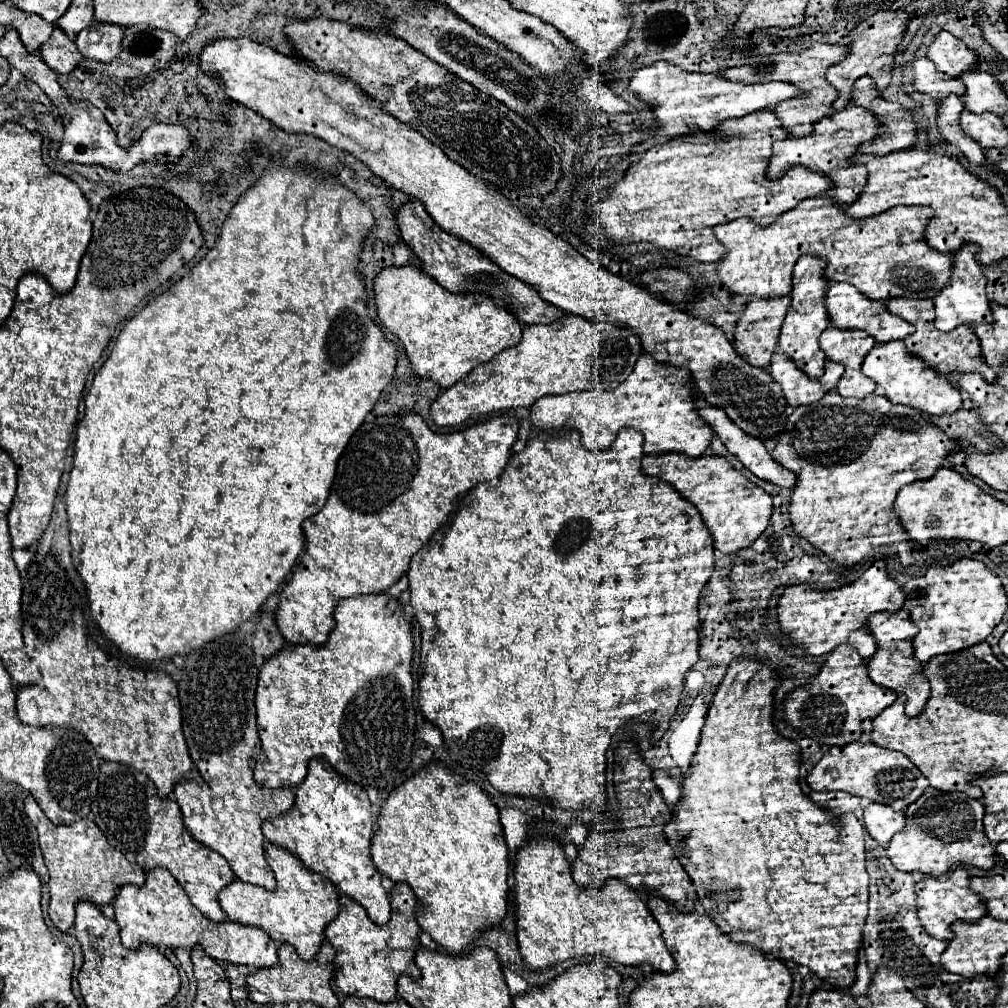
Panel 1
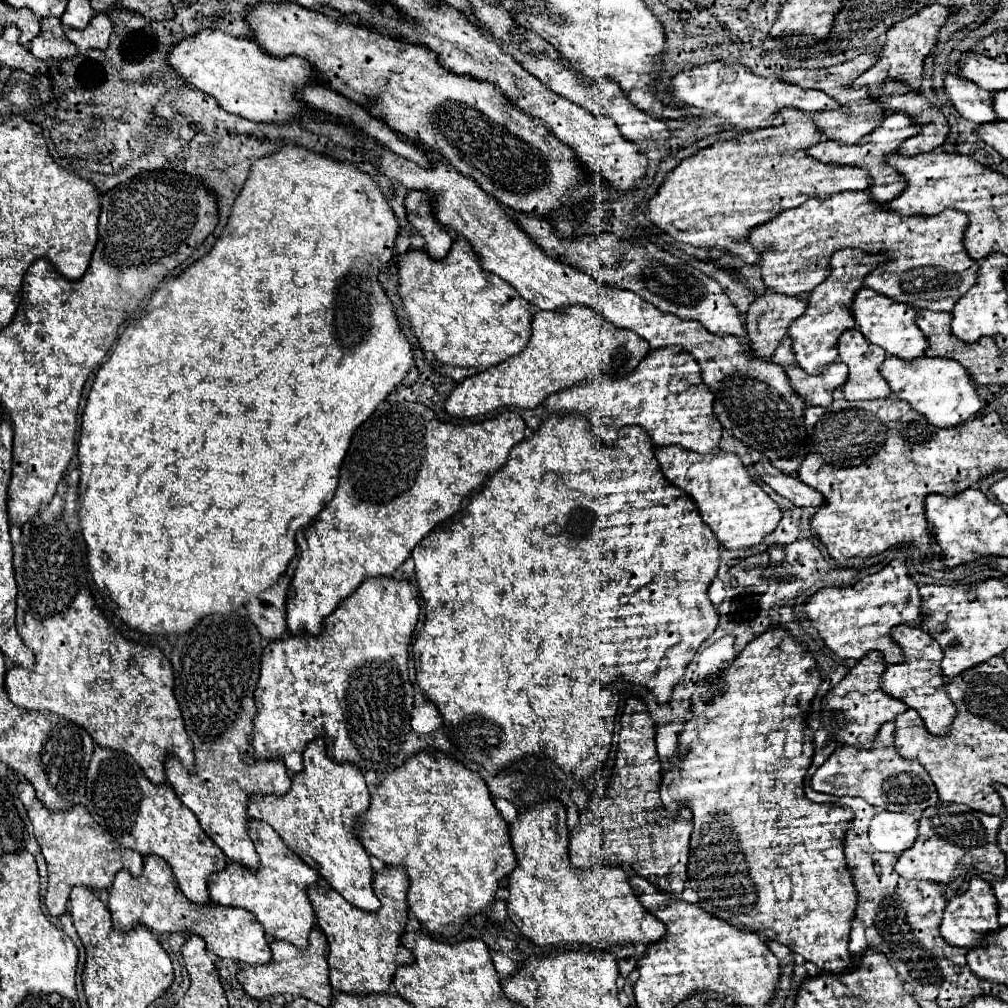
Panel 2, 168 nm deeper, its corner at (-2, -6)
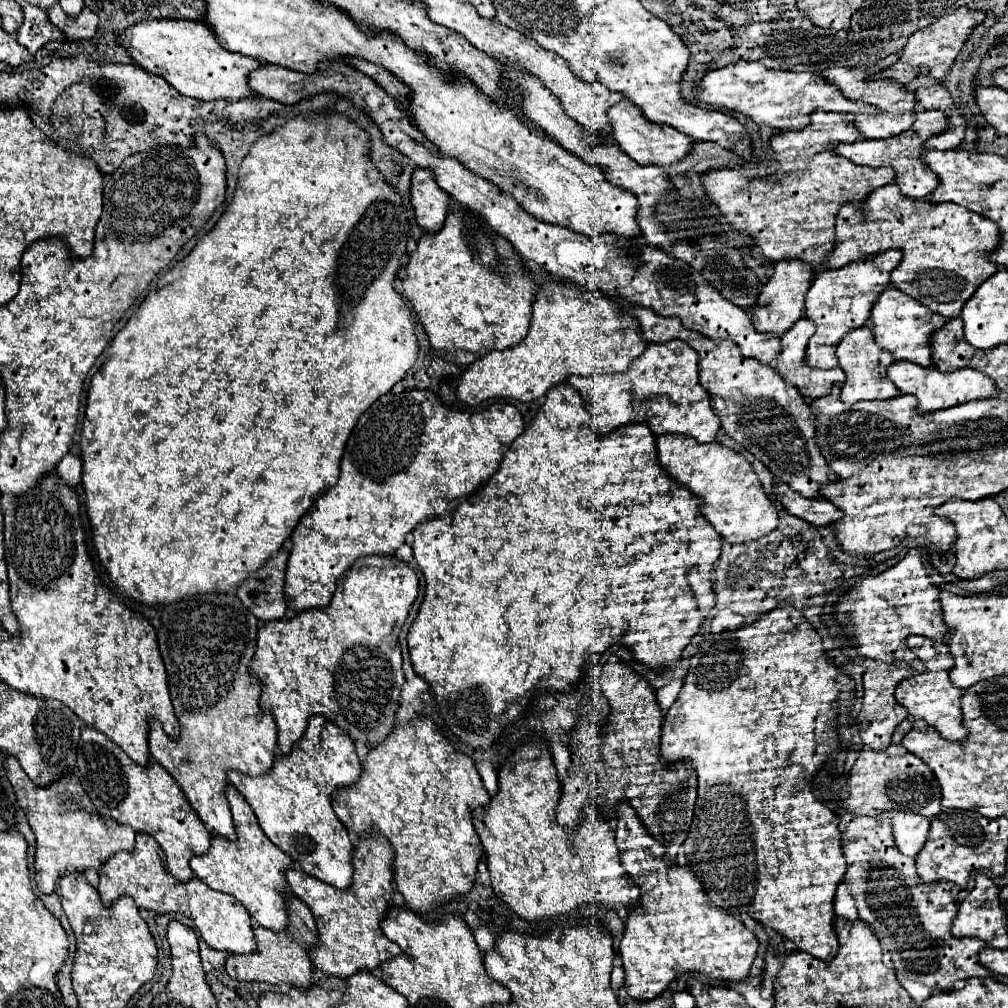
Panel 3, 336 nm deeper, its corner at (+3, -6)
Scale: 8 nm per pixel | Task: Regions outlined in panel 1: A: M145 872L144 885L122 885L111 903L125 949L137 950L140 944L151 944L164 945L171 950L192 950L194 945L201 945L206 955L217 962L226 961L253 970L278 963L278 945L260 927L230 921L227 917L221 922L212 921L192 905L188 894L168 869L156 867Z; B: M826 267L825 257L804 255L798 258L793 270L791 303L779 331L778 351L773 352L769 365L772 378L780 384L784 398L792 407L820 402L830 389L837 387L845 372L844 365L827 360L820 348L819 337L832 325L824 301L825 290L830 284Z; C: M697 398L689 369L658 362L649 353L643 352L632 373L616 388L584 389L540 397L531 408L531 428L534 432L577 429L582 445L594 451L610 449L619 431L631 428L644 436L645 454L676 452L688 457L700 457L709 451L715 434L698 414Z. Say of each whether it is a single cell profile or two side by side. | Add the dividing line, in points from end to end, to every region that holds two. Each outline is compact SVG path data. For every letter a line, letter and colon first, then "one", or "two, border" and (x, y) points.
A: one
B: two, border (778, 351), (783, 352), (801, 370), (813, 377), (819, 377), (822, 374), (827, 360)
C: one

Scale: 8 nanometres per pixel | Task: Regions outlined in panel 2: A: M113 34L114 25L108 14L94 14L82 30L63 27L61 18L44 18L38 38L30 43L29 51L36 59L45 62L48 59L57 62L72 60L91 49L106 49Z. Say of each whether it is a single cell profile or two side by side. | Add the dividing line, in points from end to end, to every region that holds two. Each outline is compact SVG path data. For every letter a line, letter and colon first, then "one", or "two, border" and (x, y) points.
A: two, border (65, 28), (65, 36), (79, 53)

